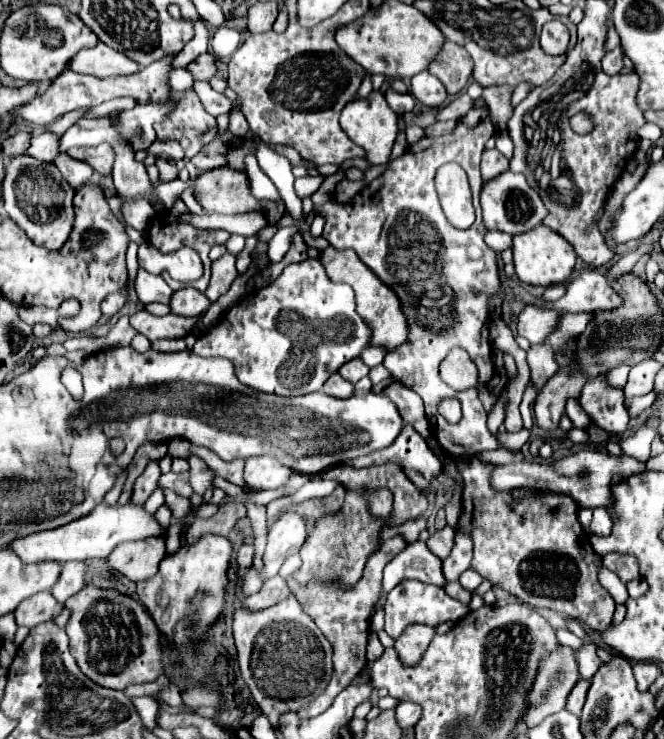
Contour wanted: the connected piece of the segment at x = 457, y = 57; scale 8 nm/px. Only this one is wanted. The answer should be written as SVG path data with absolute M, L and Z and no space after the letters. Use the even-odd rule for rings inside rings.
M444 41L440 47L440 53L428 65L428 71L444 83L450 95L460 93L468 85L466 81L470 79L472 69L474 65L466 49L462 49L458 43L452 43L452 41Z

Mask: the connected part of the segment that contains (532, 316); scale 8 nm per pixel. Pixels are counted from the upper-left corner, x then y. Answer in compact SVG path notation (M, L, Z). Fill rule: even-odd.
M528 305L518 317L518 335L524 335L530 343L540 343L554 331L558 321L560 315L556 311L546 311Z

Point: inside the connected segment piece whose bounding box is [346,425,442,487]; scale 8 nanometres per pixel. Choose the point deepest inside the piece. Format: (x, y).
(410, 450)

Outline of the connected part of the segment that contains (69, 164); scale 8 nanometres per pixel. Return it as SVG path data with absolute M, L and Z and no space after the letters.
M66 153L58 155L58 157L54 159L54 165L60 169L60 173L64 175L64 179L66 179L74 189L78 189L80 185L84 185L84 183L92 177L92 173L94 173L94 169L90 169L90 165L86 165L84 161L76 161L74 157L70 157L70 155L66 155Z

